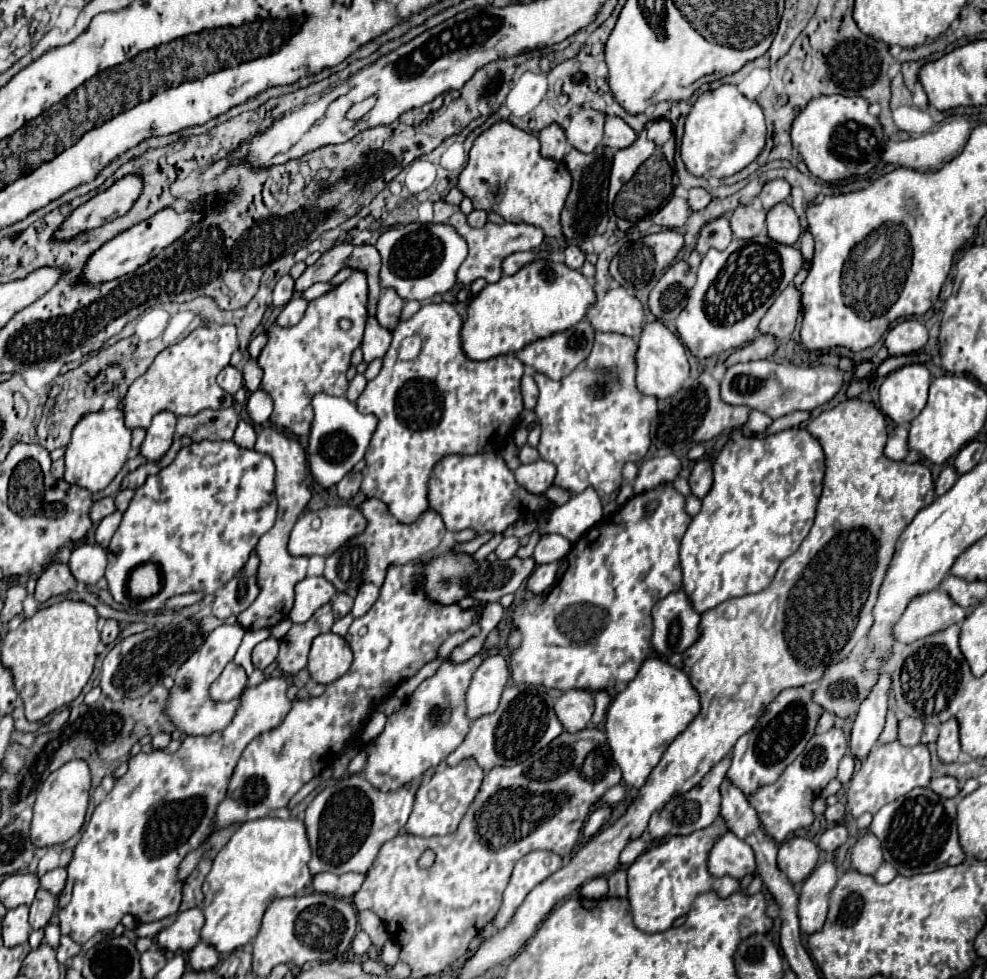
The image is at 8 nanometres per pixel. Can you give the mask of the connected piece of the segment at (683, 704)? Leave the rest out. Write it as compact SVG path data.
M648 657L638 675L612 699L606 711L606 739L614 761L622 769L624 781L636 789L642 787L666 747L688 727L698 711L698 693L686 673L668 665L660 657Z

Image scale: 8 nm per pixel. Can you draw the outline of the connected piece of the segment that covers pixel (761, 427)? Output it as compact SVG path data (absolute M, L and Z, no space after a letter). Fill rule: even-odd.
M756 409L750 411L750 417L748 417L748 423L746 423L746 429L756 431L756 433L762 433L762 431L766 431L770 425L772 425L772 419L770 419L766 413L756 411Z

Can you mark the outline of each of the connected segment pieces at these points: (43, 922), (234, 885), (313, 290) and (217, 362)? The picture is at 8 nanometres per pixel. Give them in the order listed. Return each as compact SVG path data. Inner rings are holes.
M38 889L32 905L30 905L30 925L32 929L44 929L56 909L56 895L46 889Z
M262 817L246 821L218 851L202 885L206 921L200 939L220 955L228 955L250 943L260 929L266 907L278 897L296 895L312 881L308 861L310 845L300 819Z
M314 283L310 289L306 289L306 291L302 293L302 297L304 297L306 301L312 301L312 299L318 299L320 295L328 293L330 289L332 289L332 285L330 285L330 283Z
M204 325L194 329L180 343L160 351L148 371L130 385L124 397L126 425L130 429L146 429L152 417L160 411L172 411L174 415L196 415L202 409L226 407L228 395L218 387L216 375L230 363L230 355L236 349L238 337L234 325Z

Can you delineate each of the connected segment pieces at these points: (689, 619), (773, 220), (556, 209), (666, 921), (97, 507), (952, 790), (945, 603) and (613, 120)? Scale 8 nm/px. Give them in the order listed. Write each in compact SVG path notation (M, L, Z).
M682 589L660 599L652 609L652 619L652 645L664 657L670 653L682 653L698 639L700 615L694 611Z
M778 203L768 211L768 237L784 243L784 245L794 245L800 237L800 221L798 215L794 213L792 205L788 203Z
M496 121L490 129L482 131L474 139L468 163L462 169L456 187L466 197L472 199L474 209L482 209L482 211L488 211L488 213L494 211L500 217L504 217L504 221L512 221L512 223L522 221L522 223L542 227L546 237L562 237L560 213L562 213L566 197L570 193L570 185L572 185L572 177L570 177L570 171L566 169L566 165L562 161L554 161L550 157L540 155L540 151L538 151L538 135L536 133L522 131L522 129L514 127L508 121Z
M718 817L710 827L694 831L686 837L670 837L646 853L642 853L628 869L628 901L634 915L634 925L646 933L658 933L672 927L672 923L688 913L696 895L706 891L716 891L720 897L730 897L741 892L739 880L725 875L712 877L706 869L708 851L718 835L726 831L726 823Z
M104 497L100 501L94 501L92 507L90 507L90 519L98 525L106 515L114 513L116 507L114 507L114 497Z
M934 777L930 781L930 789L940 797L956 797L958 795L958 781L954 777Z
M942 589L922 593L914 597L902 617L896 621L892 635L900 643L912 643L916 639L938 633L952 623L958 623L966 617L966 611L956 605L950 595Z
M608 117L606 125L604 125L604 139L602 143L606 147L614 147L614 149L624 149L628 145L632 145L636 141L636 133L634 129L620 117Z

